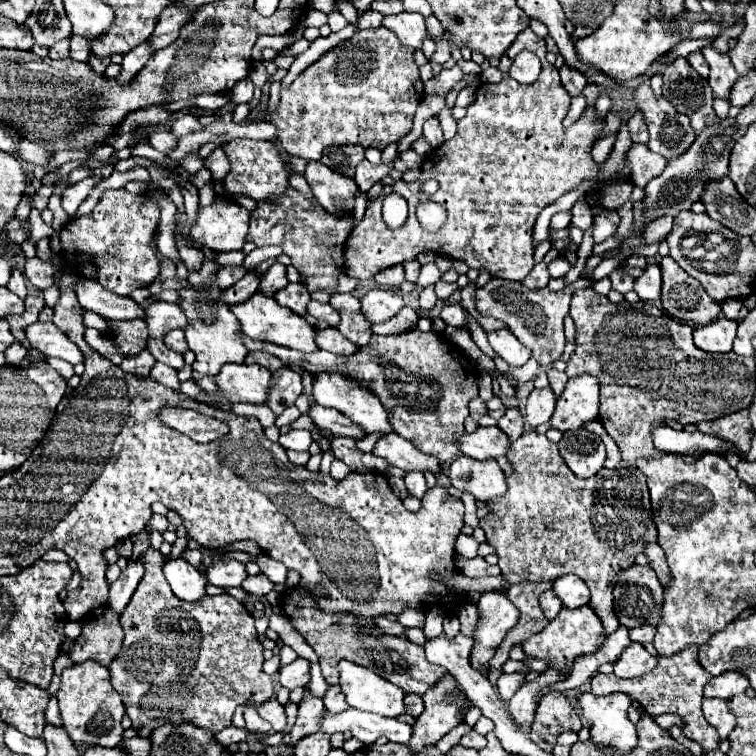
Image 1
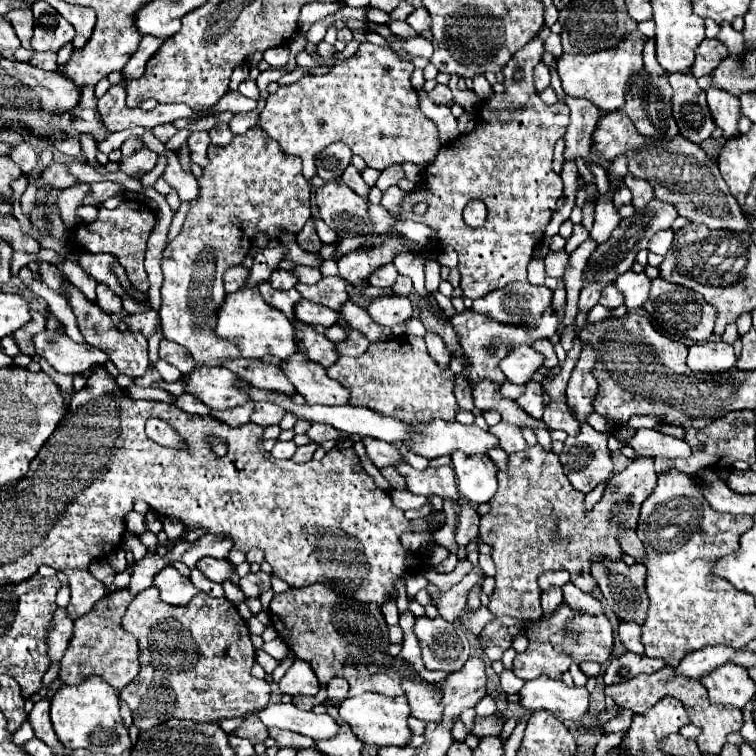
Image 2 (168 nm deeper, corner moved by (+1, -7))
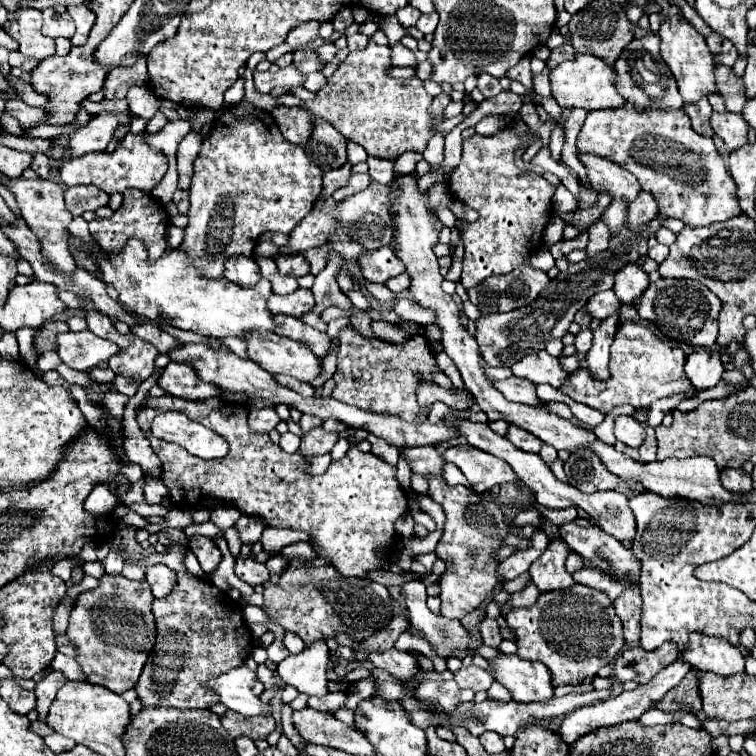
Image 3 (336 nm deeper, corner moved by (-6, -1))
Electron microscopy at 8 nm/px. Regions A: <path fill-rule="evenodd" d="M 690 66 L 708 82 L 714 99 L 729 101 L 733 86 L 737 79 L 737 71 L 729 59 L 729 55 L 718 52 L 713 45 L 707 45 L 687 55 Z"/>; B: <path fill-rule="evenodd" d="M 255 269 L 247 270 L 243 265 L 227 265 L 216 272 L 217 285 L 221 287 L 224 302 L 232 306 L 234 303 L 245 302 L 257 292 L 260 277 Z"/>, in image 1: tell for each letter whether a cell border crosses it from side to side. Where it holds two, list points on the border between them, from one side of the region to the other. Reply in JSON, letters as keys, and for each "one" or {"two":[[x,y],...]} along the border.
{"A":{"two":[[700,49],[709,69],[706,79]]},"B":{"two":[[247,270],[236,282],[222,291]]}}

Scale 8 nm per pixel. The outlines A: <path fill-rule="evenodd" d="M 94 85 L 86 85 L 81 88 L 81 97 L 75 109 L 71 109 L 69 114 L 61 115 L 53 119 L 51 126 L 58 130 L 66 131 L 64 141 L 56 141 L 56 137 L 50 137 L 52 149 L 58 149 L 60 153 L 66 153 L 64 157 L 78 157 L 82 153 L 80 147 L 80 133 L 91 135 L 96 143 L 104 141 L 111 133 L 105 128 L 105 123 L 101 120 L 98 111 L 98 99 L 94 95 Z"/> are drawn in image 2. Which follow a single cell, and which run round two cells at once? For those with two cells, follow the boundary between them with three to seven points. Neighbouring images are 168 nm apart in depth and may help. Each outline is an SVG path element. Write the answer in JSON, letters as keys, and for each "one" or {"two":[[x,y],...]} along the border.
{"A":"one"}

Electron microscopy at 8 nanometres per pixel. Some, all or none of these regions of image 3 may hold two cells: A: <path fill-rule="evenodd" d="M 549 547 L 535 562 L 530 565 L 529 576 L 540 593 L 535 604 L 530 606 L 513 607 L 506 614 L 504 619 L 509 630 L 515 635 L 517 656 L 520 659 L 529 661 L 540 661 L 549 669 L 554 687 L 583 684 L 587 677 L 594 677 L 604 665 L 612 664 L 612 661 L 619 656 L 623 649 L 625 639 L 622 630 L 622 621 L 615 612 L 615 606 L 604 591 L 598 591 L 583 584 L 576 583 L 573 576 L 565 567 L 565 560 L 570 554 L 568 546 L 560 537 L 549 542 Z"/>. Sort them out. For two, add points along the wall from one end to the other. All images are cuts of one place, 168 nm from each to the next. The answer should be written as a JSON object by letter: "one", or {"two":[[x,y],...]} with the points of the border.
{"A":{"two":[[575,583],[566,588],[540,592]]}}

